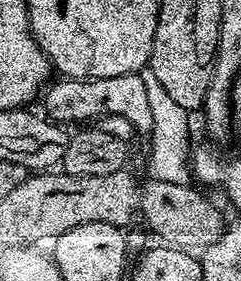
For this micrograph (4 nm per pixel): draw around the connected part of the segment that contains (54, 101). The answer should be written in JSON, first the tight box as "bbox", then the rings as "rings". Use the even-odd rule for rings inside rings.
{"bbox":[41,74,151,134],"rings":[[[138,74],[134,76],[118,76],[117,78],[101,78],[100,80],[59,78],[46,85],[41,96],[42,100],[44,108],[42,108],[42,111],[52,121],[63,126],[71,126],[74,120],[95,122],[98,121],[100,116],[119,114],[129,118],[129,121],[135,127],[136,133],[147,134],[151,131],[149,94],[145,94],[145,82],[141,82]]]}

